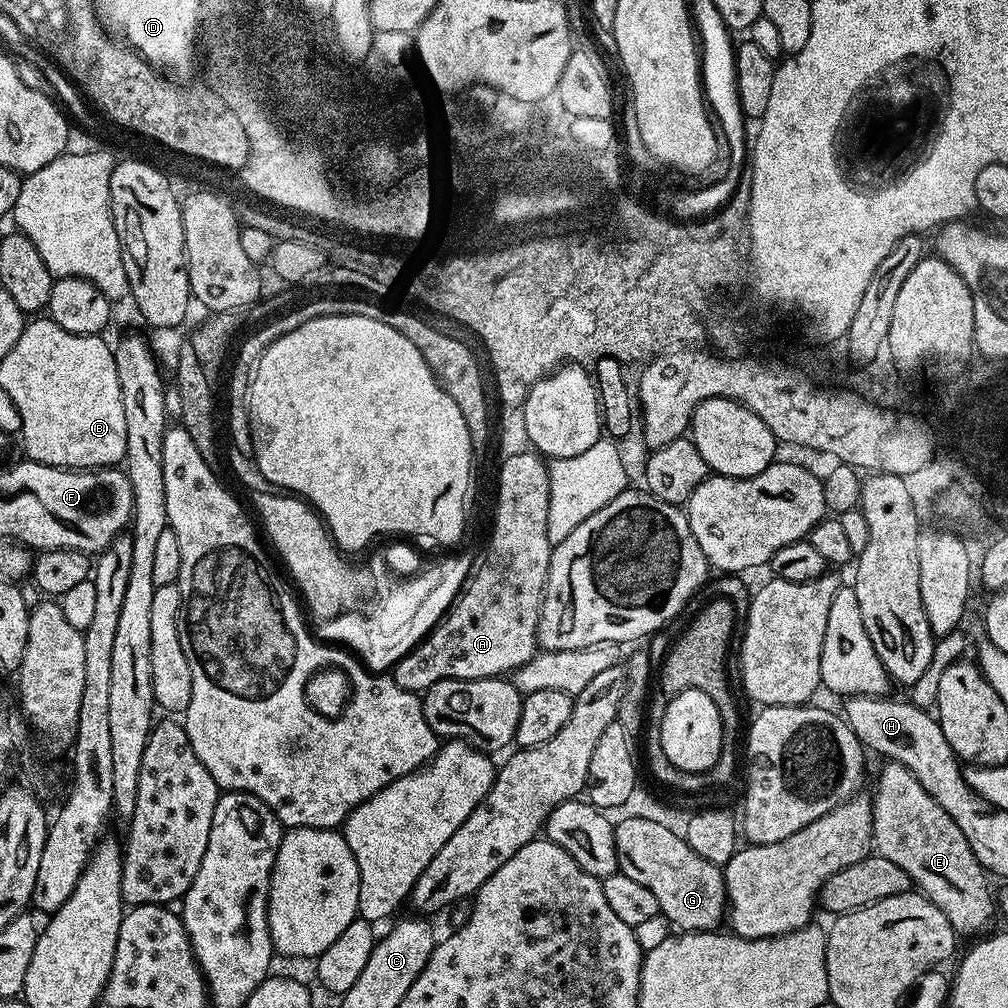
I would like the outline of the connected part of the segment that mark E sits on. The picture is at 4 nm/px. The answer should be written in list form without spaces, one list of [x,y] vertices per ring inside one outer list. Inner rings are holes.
[[[888,760],[881,766],[876,796],[873,795],[871,801],[875,855],[890,858],[890,862],[902,866],[915,887],[946,914],[957,937],[982,931],[991,922],[992,914],[994,918],[994,892],[988,889],[986,870],[978,862],[974,850],[970,850],[966,834],[958,830],[958,822],[934,802],[922,782],[897,760]]]

